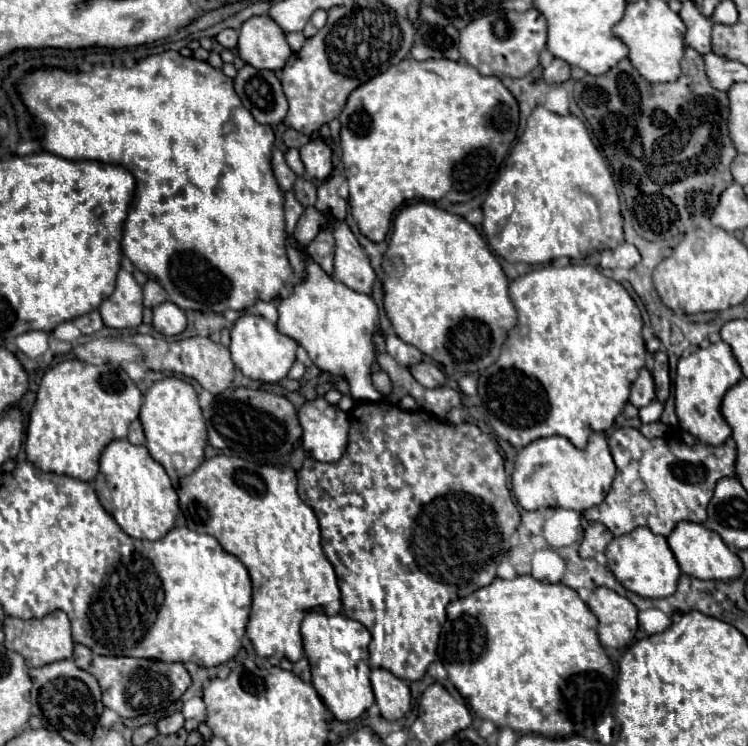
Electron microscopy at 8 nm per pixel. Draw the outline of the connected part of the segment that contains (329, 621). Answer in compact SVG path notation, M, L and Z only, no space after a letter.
M309 611L301 623L301 637L305 647L305 657L311 665L313 687L327 705L327 709L339 721L353 721L365 713L375 697L369 681L369 641L371 631L359 621L347 619L345 615L325 615L319 611Z

